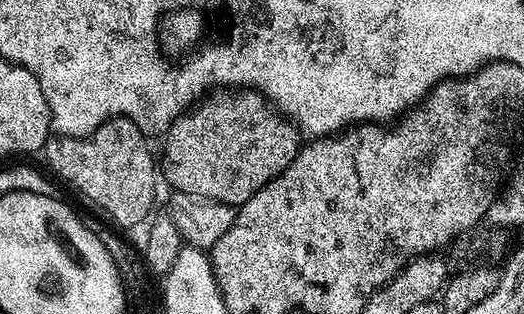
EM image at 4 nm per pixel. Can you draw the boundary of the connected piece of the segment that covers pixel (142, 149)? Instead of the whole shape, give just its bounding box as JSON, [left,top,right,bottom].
[41,116,157,230]

